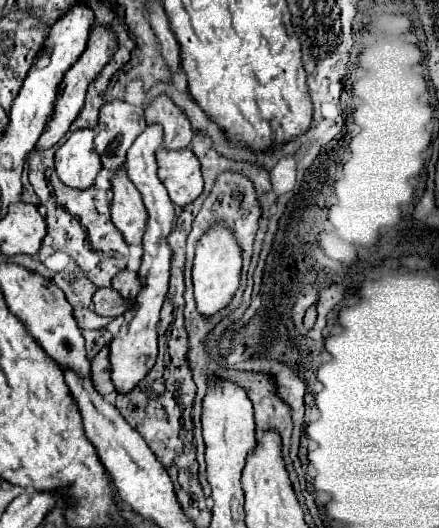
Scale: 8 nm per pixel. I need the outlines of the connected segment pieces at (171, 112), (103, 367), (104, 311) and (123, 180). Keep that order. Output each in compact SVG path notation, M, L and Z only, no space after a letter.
M168 94L156 96L146 106L146 122L160 122L164 128L164 146L168 150L186 148L194 134L188 116L174 104Z
M104 346L100 350L100 354L92 360L92 384L94 388L106 396L110 392L114 392L114 386L112 386L112 380L110 380L110 362L108 362L108 346Z
M98 288L92 300L94 300L94 310L100 316L116 318L116 316L122 316L130 308L130 302L122 298L114 288Z
M118 170L112 180L112 222L122 232L128 244L142 246L142 236L146 232L148 212L142 204L140 192L126 176L126 170Z

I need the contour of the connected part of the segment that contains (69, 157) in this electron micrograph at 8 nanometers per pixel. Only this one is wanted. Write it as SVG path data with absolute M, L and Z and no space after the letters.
M78 128L70 134L70 138L56 150L54 166L60 180L66 186L92 186L94 178L102 170L100 156L94 150L94 130Z

